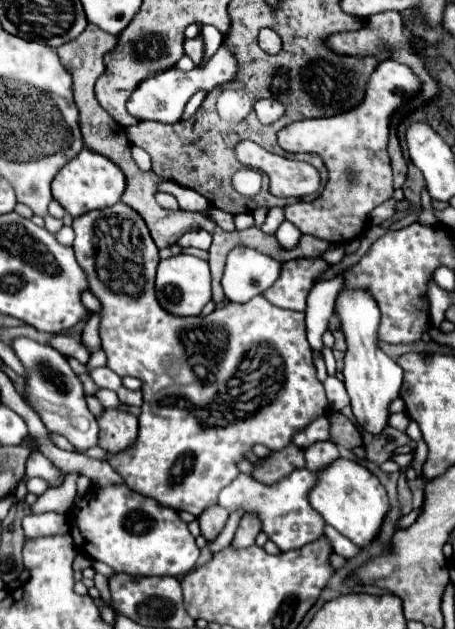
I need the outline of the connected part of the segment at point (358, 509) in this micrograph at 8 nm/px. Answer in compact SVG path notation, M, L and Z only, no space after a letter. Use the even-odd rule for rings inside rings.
M336 459L328 467L316 471L316 485L308 493L308 501L312 509L316 509L328 525L332 525L338 533L348 537L358 547L364 547L376 537L380 531L382 519L388 513L388 495L378 477L374 477L366 467L358 465L350 459Z

